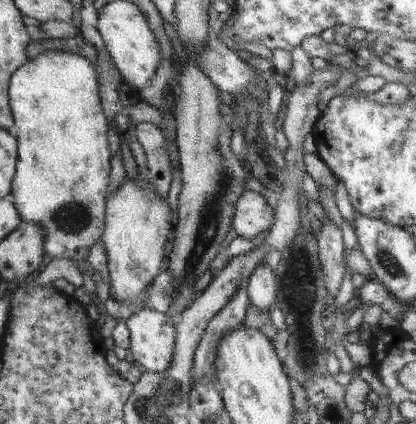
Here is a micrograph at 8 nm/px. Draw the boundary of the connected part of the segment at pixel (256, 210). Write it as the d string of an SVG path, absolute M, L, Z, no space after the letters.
M246 190L236 202L232 228L240 238L254 240L258 234L272 226L274 218L275 214L268 201L260 193Z

